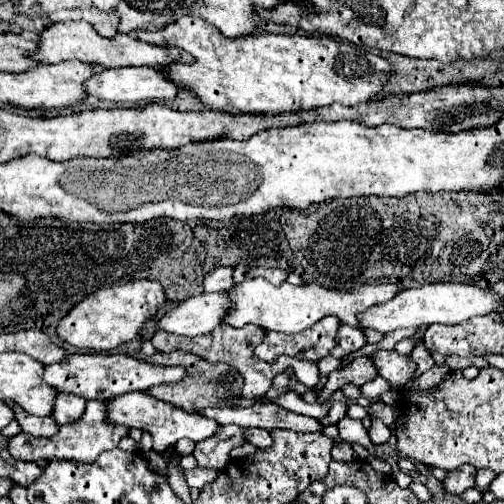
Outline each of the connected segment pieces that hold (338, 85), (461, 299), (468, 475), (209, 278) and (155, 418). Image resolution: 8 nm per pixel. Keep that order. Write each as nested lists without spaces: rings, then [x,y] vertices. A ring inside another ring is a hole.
[[[183,15],[159,31],[137,29],[135,35],[153,45],[179,47],[191,53],[193,63],[171,63],[159,71],[181,89],[191,91],[205,107],[225,113],[271,115],[315,109],[335,101],[347,107],[359,105],[375,99],[391,73],[387,59],[325,35],[257,33],[229,39],[193,15]]]
[[[433,283],[417,289],[403,289],[387,303],[373,305],[365,313],[359,313],[357,319],[361,329],[375,329],[379,333],[389,333],[405,327],[429,327],[433,323],[457,325],[475,315],[489,315],[493,311],[499,311],[501,305],[503,299],[499,299],[493,293],[493,289],[481,289],[477,285],[463,285],[463,283]]]
[[[463,465],[461,469],[449,471],[441,481],[441,487],[451,495],[461,495],[465,489],[475,485],[475,473],[477,469],[473,469],[473,465]]]
[[[217,267],[213,271],[209,271],[203,279],[203,285],[205,285],[205,291],[225,291],[225,289],[231,289],[233,287],[233,267]]]
[[[125,393],[125,395],[111,397],[107,401],[105,415],[109,417],[111,425],[125,425],[129,429],[137,427],[137,429],[147,431],[153,437],[153,451],[157,451],[157,453],[169,445],[175,445],[183,437],[199,443],[207,437],[213,437],[213,433],[217,433],[217,429],[219,429],[219,425],[213,419],[207,419],[199,413],[187,413],[175,405],[169,405],[165,401],[157,401],[155,397],[149,397],[147,393]]]

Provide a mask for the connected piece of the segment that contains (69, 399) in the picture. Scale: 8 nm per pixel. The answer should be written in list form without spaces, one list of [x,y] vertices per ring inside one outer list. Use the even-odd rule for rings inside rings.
[[[57,393],[51,419],[55,419],[59,425],[77,421],[77,417],[81,417],[81,413],[85,411],[85,403],[87,401],[81,401],[81,397],[73,397],[73,393]]]

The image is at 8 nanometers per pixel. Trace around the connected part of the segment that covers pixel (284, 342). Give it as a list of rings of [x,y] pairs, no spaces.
[[[325,317],[301,333],[267,333],[265,341],[255,349],[255,353],[265,361],[275,361],[279,355],[307,357],[309,361],[319,361],[333,349],[337,327],[337,317]]]

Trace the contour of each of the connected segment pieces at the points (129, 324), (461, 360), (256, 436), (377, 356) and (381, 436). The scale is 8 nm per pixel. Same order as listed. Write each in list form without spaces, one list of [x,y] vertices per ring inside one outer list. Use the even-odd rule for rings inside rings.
[[[141,279],[141,281],[115,283],[111,287],[97,289],[81,303],[77,303],[71,311],[67,311],[65,317],[61,317],[55,331],[63,341],[71,343],[77,349],[109,351],[137,337],[145,321],[153,317],[163,303],[165,303],[165,295],[159,281]]]
[[[447,355],[445,357],[445,365],[449,369],[465,369],[469,365],[487,367],[487,361],[483,361],[483,357],[457,357],[457,355]]]
[[[255,427],[255,429],[245,429],[243,437],[245,437],[247,443],[255,445],[257,449],[265,449],[265,447],[269,447],[269,445],[273,443],[273,439],[269,437],[269,431],[267,431],[267,429],[259,429],[259,427]]]
[[[375,351],[371,359],[377,367],[377,373],[387,379],[393,389],[405,387],[405,383],[415,375],[415,363],[397,351]]]
[[[373,419],[369,427],[369,439],[373,441],[373,445],[383,445],[389,441],[389,437],[391,437],[391,431],[387,429],[387,425],[381,419]]]

